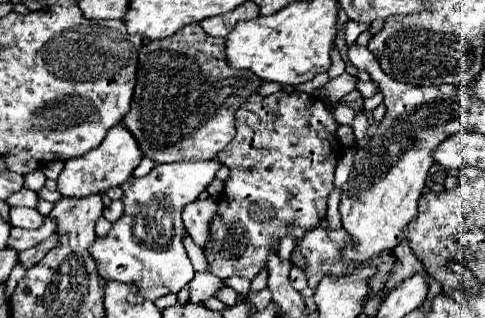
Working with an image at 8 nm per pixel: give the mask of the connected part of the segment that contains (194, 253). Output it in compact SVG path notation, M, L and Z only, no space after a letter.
M189 237L189 239L183 239L183 247L185 247L185 251L187 251L187 255L191 257L191 265L193 265L193 269L195 271L207 271L205 269L205 255L203 255L203 251L201 251L201 247L195 247L195 243L193 243L193 239Z

